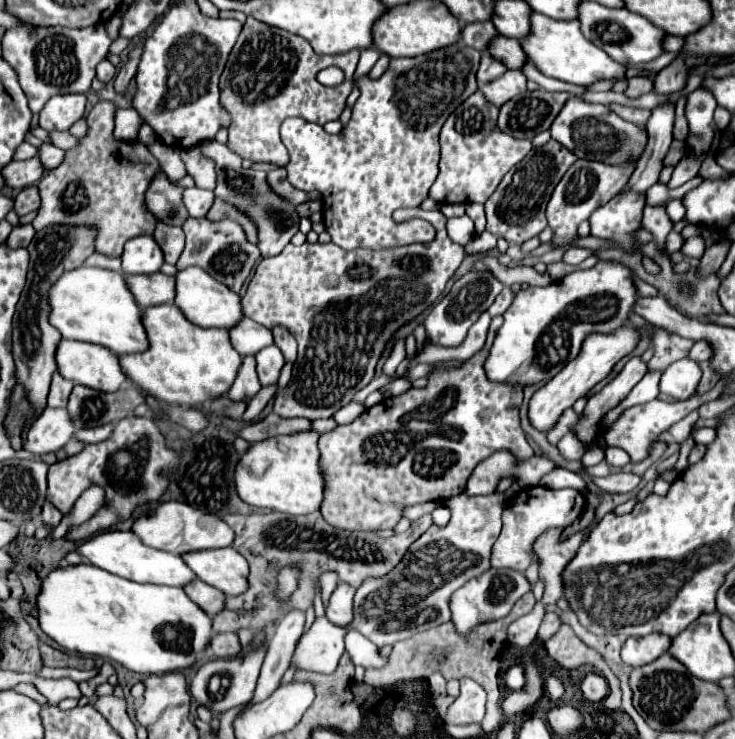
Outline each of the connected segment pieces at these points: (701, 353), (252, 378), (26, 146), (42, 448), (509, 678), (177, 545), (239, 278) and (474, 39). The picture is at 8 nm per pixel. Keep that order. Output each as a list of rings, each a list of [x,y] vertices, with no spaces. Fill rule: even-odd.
[[[695,342],[693,350],[689,352],[689,358],[693,358],[693,360],[709,360],[711,358],[711,346],[707,346],[707,342]]]
[[[243,356],[243,362],[239,366],[239,374],[231,386],[231,392],[227,396],[231,400],[251,400],[259,392],[261,384],[255,374],[255,358],[253,356]]]
[[[23,142],[23,144],[15,150],[13,160],[29,160],[29,158],[33,158],[35,154],[37,154],[37,148],[35,148],[35,146],[31,146],[29,142]]]
[[[45,408],[27,432],[25,448],[35,454],[61,450],[73,434],[73,422],[67,408]]]
[[[515,660],[513,666],[509,666],[505,672],[503,672],[503,684],[505,688],[513,688],[513,690],[521,690],[525,685],[525,672],[521,662]]]
[[[163,502],[157,508],[149,510],[147,516],[141,516],[133,522],[131,530],[151,548],[165,550],[171,554],[183,554],[193,550],[205,550],[205,548],[225,548],[231,546],[235,534],[233,530],[217,516],[203,514],[201,510],[195,510],[183,502]]]
[[[189,218],[183,224],[183,232],[185,232],[185,250],[177,262],[177,268],[183,270],[187,266],[199,266],[207,270],[207,274],[211,274],[217,282],[223,282],[225,286],[229,286],[239,294],[253,266],[261,258],[259,248],[245,238],[243,228],[229,218],[223,218],[219,222],[211,222],[207,218]]]
[[[471,22],[461,30],[463,44],[475,48],[475,50],[487,50],[489,40],[497,36],[497,30],[493,22]]]

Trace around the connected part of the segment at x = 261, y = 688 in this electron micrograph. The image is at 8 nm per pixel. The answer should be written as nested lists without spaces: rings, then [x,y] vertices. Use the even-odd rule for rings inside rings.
[[[301,610],[287,612],[287,616],[277,624],[273,636],[269,638],[269,650],[251,704],[263,702],[279,686],[283,672],[289,668],[289,660],[293,656],[295,644],[303,634],[303,626],[305,626],[305,612]]]

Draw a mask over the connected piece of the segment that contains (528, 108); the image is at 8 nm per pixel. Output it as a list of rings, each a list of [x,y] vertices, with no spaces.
[[[543,88],[523,92],[499,108],[497,126],[501,132],[511,134],[513,138],[531,140],[539,132],[549,130],[567,98],[567,92],[545,92]]]

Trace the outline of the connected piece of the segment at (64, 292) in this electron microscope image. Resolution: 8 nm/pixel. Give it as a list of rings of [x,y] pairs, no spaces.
[[[79,266],[63,274],[49,292],[49,322],[55,326],[63,338],[91,342],[109,348],[115,354],[133,354],[147,350],[147,334],[141,324],[141,308],[135,304],[133,294],[127,290],[127,284],[119,272],[105,270],[105,268],[91,268]]]

